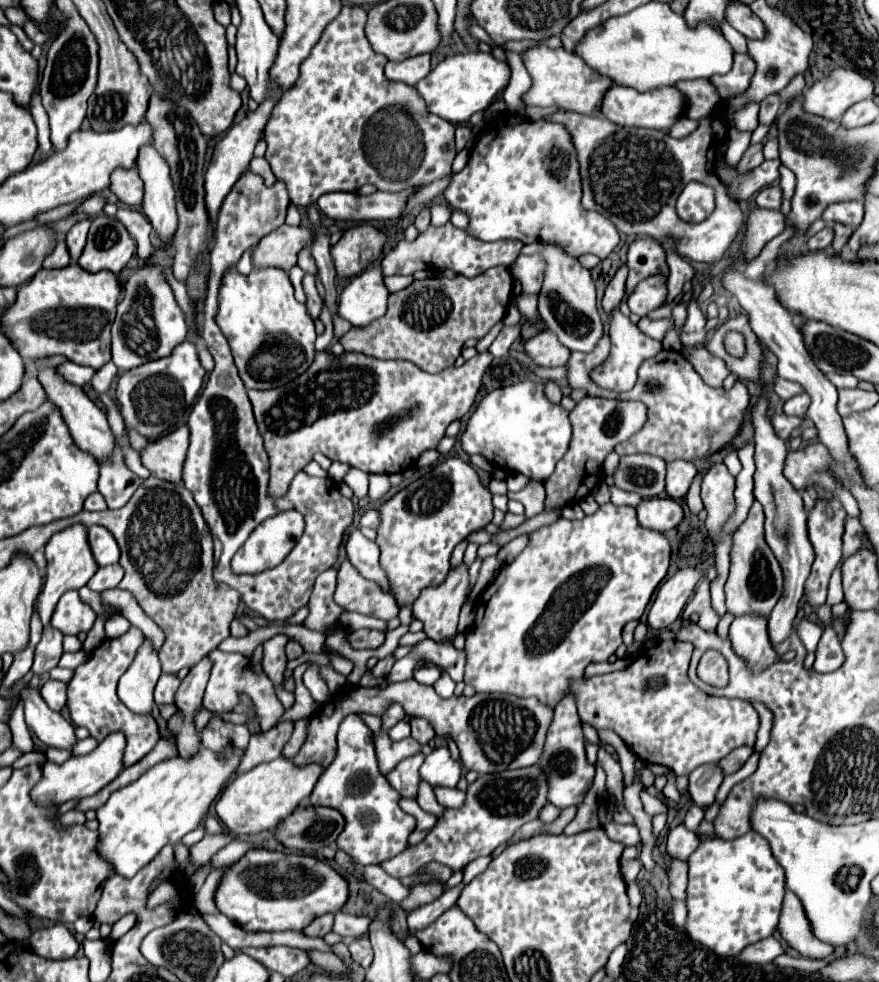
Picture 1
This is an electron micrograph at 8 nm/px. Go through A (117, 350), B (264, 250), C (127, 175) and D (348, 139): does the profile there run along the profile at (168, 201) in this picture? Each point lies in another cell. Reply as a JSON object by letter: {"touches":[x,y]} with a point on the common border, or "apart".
{"A":{"touches":[165,244]},"B":"apart","C":{"touches":[142,186]},"D":"apart"}

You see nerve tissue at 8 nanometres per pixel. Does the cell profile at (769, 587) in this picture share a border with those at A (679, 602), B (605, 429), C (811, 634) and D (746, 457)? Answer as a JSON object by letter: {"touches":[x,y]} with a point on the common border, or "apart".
{"A":"apart","B":"apart","C":"apart","D":{"touches":[746,517]}}

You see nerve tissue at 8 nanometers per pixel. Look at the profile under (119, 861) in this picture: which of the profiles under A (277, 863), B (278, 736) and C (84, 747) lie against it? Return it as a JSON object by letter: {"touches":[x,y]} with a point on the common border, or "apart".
{"A":"apart","B":{"touches":[239,762]},"C":"apart"}

